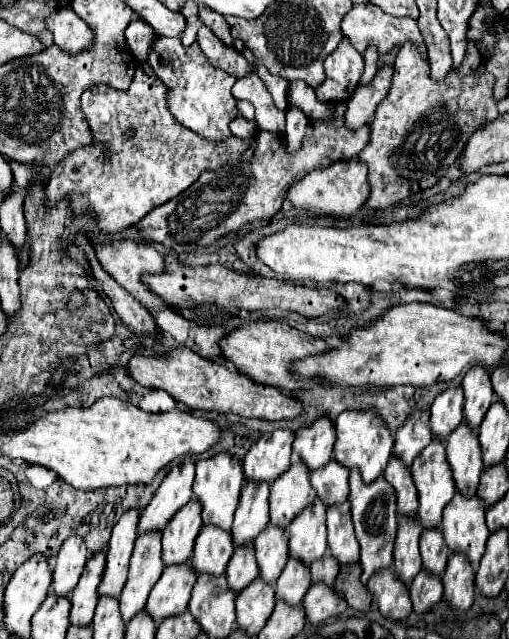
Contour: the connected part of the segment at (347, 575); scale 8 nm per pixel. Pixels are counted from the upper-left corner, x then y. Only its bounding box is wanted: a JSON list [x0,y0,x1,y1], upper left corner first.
[335,563,371,611]

